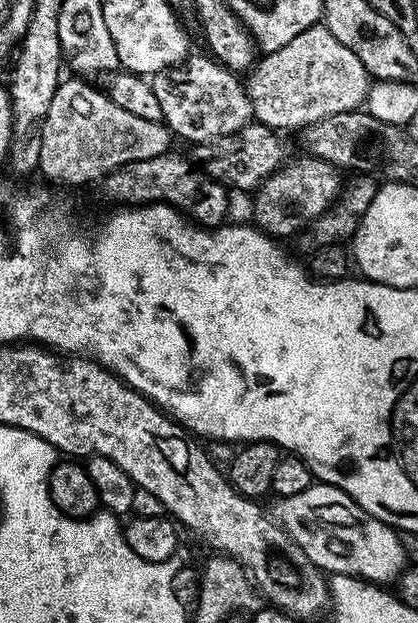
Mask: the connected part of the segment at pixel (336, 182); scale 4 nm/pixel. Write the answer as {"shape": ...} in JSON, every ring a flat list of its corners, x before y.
{"shape":[[306,154,302,158,303,160,291,159,283,164,253,193,252,220,267,236,297,237,303,230,309,229,315,220,319,220,343,191,343,173,338,168,312,155]]}

